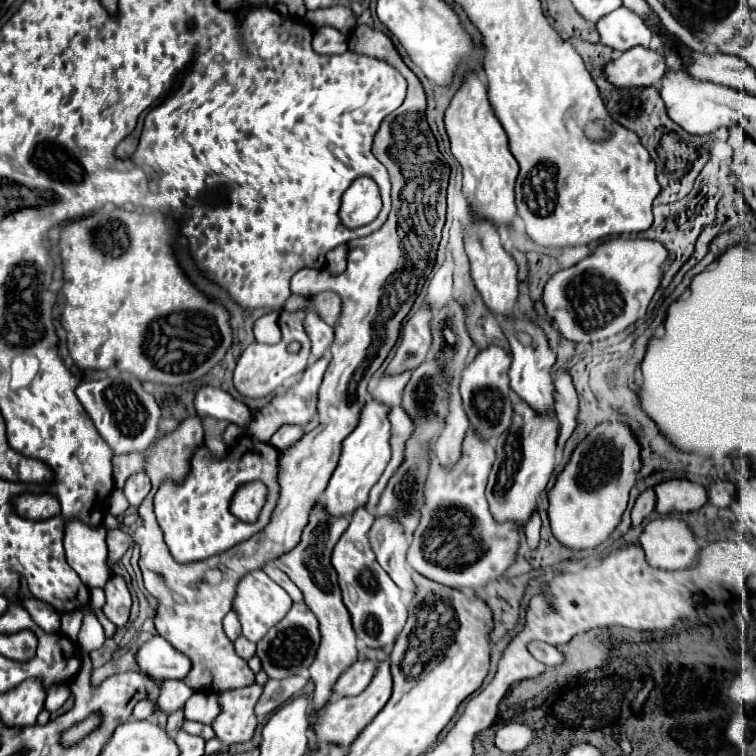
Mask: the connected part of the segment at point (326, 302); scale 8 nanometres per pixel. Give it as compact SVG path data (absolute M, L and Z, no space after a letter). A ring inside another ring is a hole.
M324 291L324 293L314 295L312 301L314 301L314 305L316 305L320 317L322 317L328 325L334 325L334 323L338 321L342 307L340 307L340 297L338 297L336 293Z

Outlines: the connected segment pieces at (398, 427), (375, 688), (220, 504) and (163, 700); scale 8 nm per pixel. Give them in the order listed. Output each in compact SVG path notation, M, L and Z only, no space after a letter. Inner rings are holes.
M394 407L390 411L390 423L392 423L392 439L390 439L392 459L390 459L390 463L388 463L379 481L374 485L372 491L370 491L370 499L368 499L365 507L372 515L376 512L382 491L388 485L390 477L394 475L394 471L398 469L398 465L402 463L404 447L406 447L406 441L410 439L410 433L414 433L414 421L410 421L410 415L402 407Z
M380 661L376 667L376 675L370 681L370 685L356 697L342 697L342 699L330 699L322 709L308 711L310 727L318 743L338 743L338 745L352 745L360 731L378 715L382 705L392 695L392 675L390 675L390 665L388 661Z
M250 437L238 439L238 443L228 451L228 455L222 461L216 461L208 455L208 449L202 445L196 449L192 457L192 471L184 479L182 485L172 485L165 480L154 496L154 512L157 521L164 531L166 545L172 553L172 557L178 563L192 563L202 561L212 555L220 555L226 549L250 539L254 533L264 529L264 525L270 521L270 513L274 509L274 501L278 499L278 451L262 441L252 441ZM248 481L262 481L268 489L266 503L260 511L260 517L256 523L242 523L236 519L230 511L230 497L232 493Z
M174 679L162 681L162 691L160 691L160 695L158 695L158 705L160 705L162 711L174 713L176 709L182 709L182 707L184 707L186 699L188 699L192 693L194 693L194 691L192 691L186 683L182 683L182 681L174 681Z

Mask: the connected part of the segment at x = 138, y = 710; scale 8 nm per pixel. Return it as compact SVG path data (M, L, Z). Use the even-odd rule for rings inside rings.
M140 701L136 707L134 707L134 717L136 719L148 719L156 713L156 705L150 705L150 701Z

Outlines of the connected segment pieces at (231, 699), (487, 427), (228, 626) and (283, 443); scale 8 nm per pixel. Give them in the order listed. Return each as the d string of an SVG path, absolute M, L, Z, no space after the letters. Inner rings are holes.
M252 683L242 689L226 689L226 693L218 693L218 705L220 705L220 715L212 721L212 729L218 739L224 743L244 743L252 739L254 729L256 729L256 715L254 715L254 705L262 695L262 685Z
M488 345L486 349L480 349L474 361L462 371L460 395L464 401L464 411L470 419L470 425L484 439L496 439L500 433L504 433L510 427L514 411L510 403L508 367L510 367L510 355L506 353L506 349L498 345Z
M230 611L230 613L224 617L222 627L224 627L226 637L228 637L230 641L236 641L236 639L240 637L240 621L238 621L238 617L236 617L234 611Z
M284 425L271 437L271 445L278 449L278 451L284 451L292 443L296 443L302 435L304 435L304 431L298 425Z

